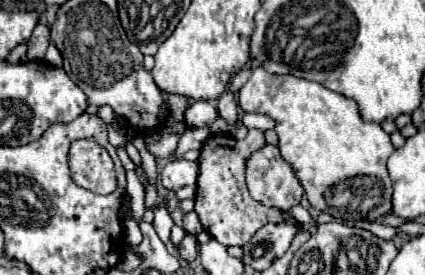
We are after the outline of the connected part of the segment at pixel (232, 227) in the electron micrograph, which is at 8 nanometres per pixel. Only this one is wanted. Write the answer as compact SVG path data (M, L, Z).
M249 130L249 134L243 140L237 140L235 136L229 136L229 134L211 134L201 146L199 178L197 178L197 194L195 194L195 212L197 212L197 216L199 216L201 224L203 224L203 230L209 232L223 246L243 246L243 244L247 244L251 240L251 236L261 226L265 226L269 222L293 222L295 226L299 226L299 222L293 216L289 216L287 212L283 212L279 208L261 206L261 202L253 202L253 198L249 196L247 182L245 182L247 158L251 158L265 144L267 144L267 140L265 140L263 130Z

